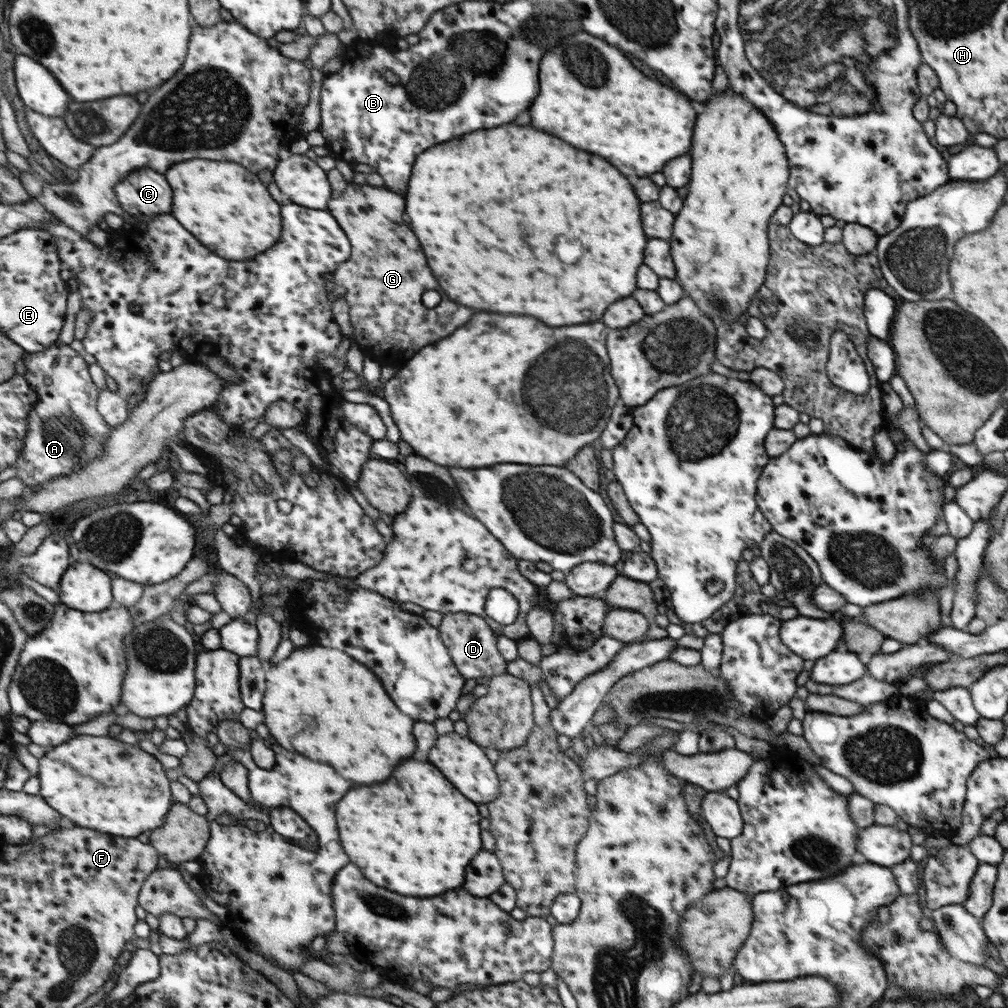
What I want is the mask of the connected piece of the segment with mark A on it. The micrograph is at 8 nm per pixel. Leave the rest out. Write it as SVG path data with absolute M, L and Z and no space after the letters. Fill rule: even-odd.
M57 341L47 350L41 352L26 351L22 362L26 367L24 376L27 377L29 384L38 394L38 401L33 405L28 419L29 430L25 439L24 454L17 459L14 468L16 477L26 484L28 491L31 491L42 486L48 480L73 474L99 458L99 455L103 455L106 440L113 428L100 413L101 390L95 386L95 382L89 374L89 364L85 362L83 355L71 345Z

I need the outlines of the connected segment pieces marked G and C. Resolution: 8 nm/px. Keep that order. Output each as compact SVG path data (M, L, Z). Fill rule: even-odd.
M351 183L347 191L338 198L333 198L327 208L340 221L340 226L348 234L352 242L352 255L333 274L336 284L347 289L343 298L349 306L349 320L354 330L354 340L360 351L380 366L405 366L409 358L413 358L421 348L437 342L439 338L451 334L455 328L463 326L471 308L459 306L451 302L439 284L433 280L433 270L427 266L427 256L423 244L417 240L409 224L405 222L406 200L403 195L392 192L387 186L375 187L369 184L359 186ZM427 290L435 290L441 294L441 302L434 308L423 304L423 294Z
M144 167L117 184L117 199L130 215L140 217L172 214L173 190L159 170Z

